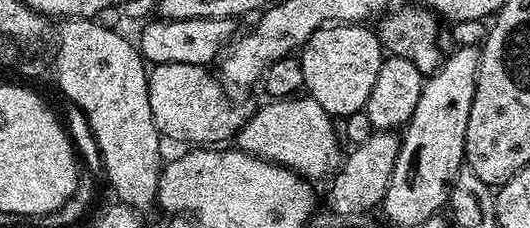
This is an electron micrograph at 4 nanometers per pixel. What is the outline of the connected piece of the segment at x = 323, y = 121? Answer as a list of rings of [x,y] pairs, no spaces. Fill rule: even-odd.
[[[304,95],[276,99],[266,104],[255,114],[253,112],[237,132],[236,143],[240,149],[314,181],[337,172],[342,162],[342,150],[334,129],[335,122],[320,103]]]

